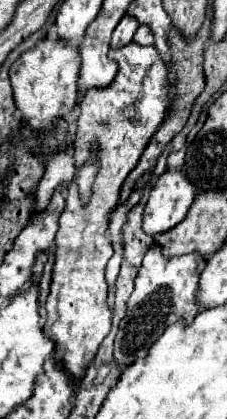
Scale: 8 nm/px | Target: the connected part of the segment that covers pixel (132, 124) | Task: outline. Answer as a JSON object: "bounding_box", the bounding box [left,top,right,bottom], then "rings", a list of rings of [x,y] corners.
{"bounding_box":[45,43,165,379],"rings":[[[129,43],[123,49],[111,49],[109,53],[119,65],[117,79],[113,81],[113,87],[95,93],[95,105],[81,103],[81,115],[77,119],[75,133],[77,163],[85,163],[85,159],[89,159],[89,147],[93,145],[93,153],[97,155],[101,169],[93,183],[91,199],[85,207],[79,201],[77,187],[67,189],[67,203],[59,217],[59,231],[55,237],[57,249],[51,293],[45,301],[45,331],[57,343],[57,361],[75,379],[81,379],[85,367],[89,367],[89,359],[93,359],[97,347],[111,329],[105,281],[105,265],[113,255],[111,241],[107,239],[109,215],[119,203],[125,177],[139,163],[143,149],[165,119],[165,65],[161,63],[161,57],[157,57],[157,49]]]}

